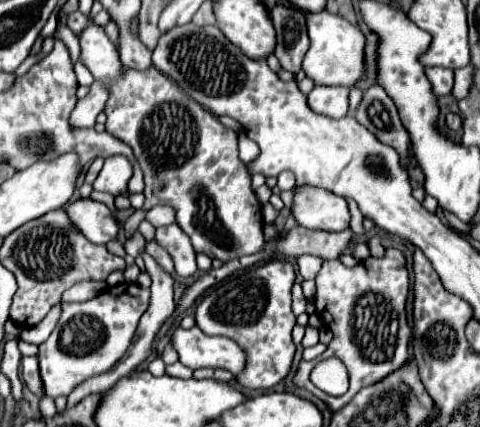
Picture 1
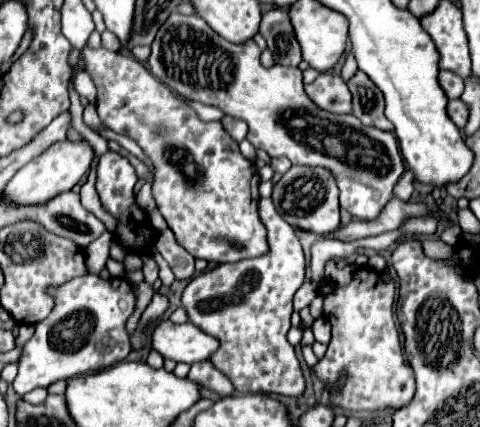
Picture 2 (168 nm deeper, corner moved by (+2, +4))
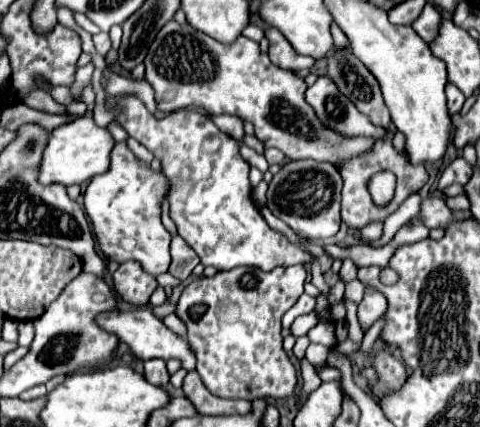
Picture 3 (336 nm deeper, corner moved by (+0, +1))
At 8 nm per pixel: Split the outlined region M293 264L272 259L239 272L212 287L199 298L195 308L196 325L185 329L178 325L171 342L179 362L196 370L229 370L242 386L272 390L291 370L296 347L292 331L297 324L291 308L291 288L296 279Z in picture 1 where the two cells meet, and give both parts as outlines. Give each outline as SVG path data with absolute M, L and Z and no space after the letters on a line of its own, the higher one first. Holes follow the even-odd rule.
M272 259L233 275L199 298L194 315L198 328L204 334L234 340L247 355L244 371L235 377L240 385L266 392L291 370L296 350L292 331L297 324L291 308L291 288L296 277L293 264Z
M178 325L171 335L179 362L192 371L221 368L229 370L234 377L244 371L247 355L237 342L226 336L204 334L198 325L190 329Z

